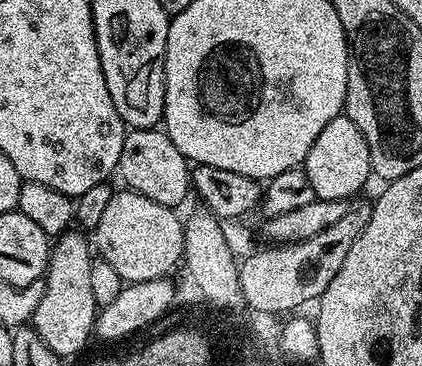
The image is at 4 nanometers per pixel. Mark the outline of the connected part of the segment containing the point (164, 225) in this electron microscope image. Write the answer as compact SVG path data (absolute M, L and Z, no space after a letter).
M130 190L116 191L109 198L109 207L101 214L101 222L93 230L93 244L98 255L129 284L170 277L183 258L183 226L179 212L161 206L145 194Z

